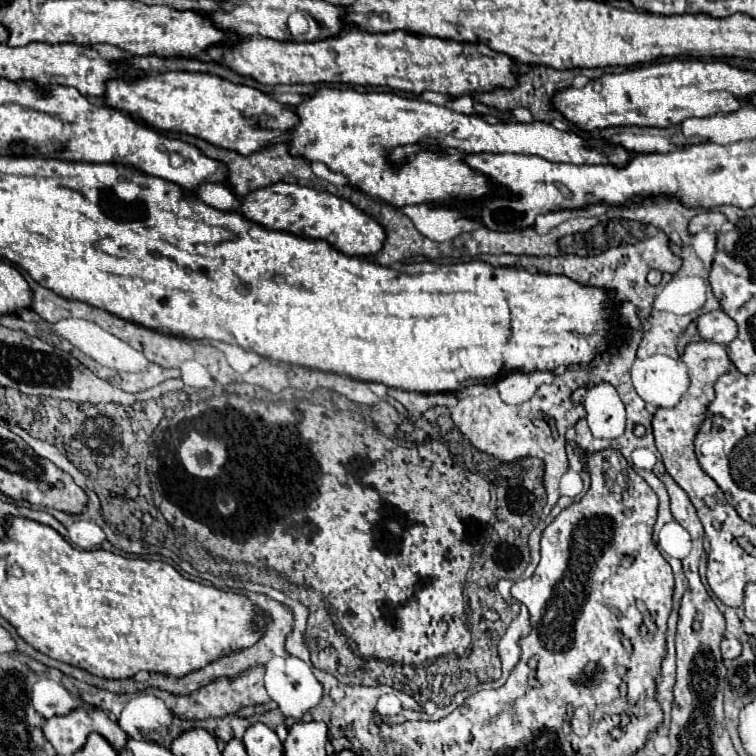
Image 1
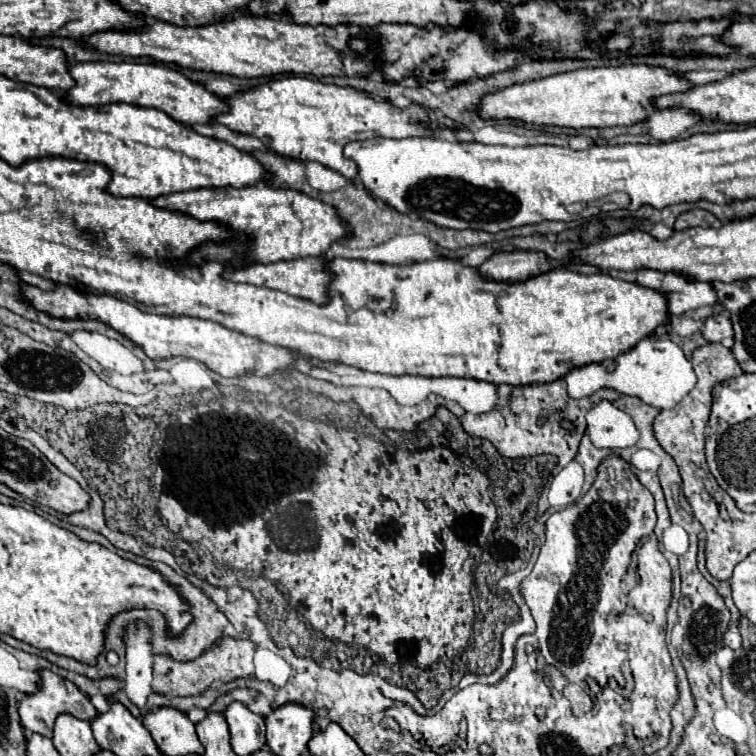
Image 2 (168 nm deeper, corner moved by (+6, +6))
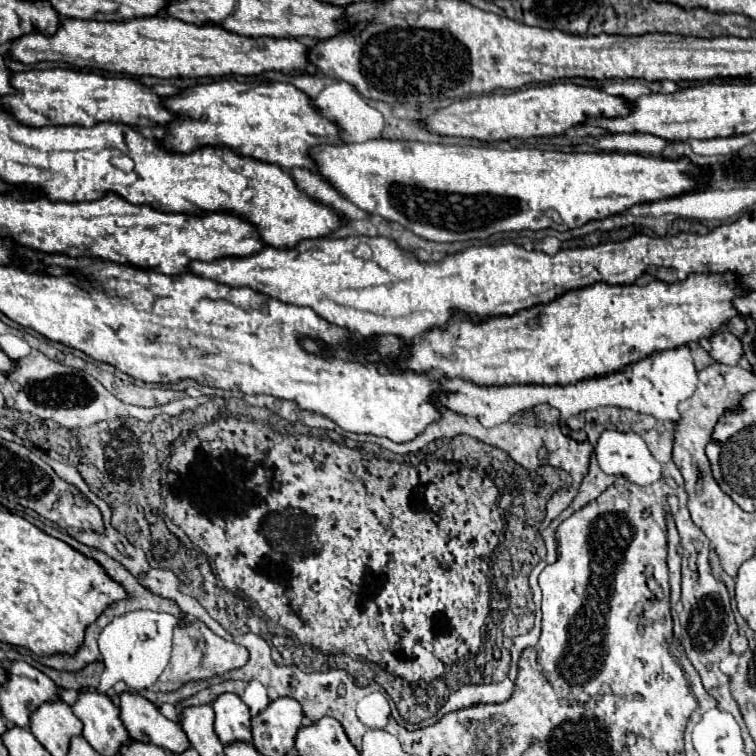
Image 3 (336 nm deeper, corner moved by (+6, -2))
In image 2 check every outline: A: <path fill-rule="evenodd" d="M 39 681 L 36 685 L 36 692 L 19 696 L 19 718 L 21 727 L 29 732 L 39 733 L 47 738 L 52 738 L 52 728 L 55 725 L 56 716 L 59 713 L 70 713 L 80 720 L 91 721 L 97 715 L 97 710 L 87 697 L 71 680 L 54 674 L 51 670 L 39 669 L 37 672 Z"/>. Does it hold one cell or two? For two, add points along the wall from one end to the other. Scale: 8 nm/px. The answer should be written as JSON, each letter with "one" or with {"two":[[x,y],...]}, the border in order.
{"A":"one"}

